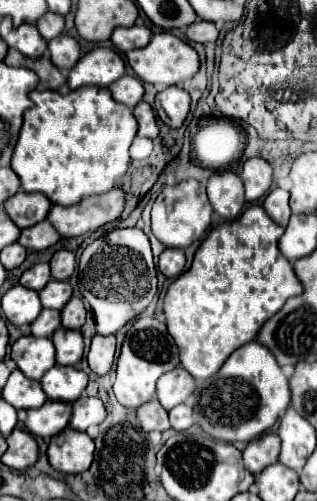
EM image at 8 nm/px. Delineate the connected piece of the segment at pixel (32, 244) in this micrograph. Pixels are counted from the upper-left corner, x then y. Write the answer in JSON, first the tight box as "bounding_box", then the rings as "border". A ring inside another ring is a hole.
{"bounding_box":[18,221,60,251],"border":[[[40,221],[38,225],[32,225],[28,229],[22,229],[22,235],[18,243],[30,251],[42,251],[52,247],[60,239],[58,231],[50,225],[50,221]]]}

